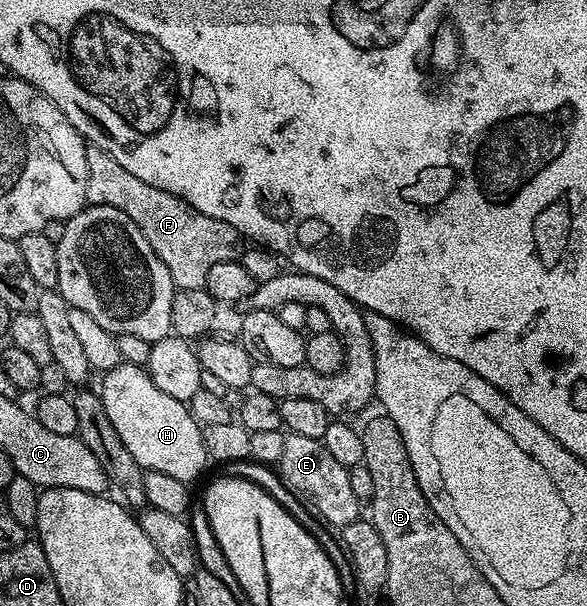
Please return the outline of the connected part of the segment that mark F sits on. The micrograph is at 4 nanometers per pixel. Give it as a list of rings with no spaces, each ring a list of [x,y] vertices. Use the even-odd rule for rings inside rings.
[[[87,145],[88,188],[86,201],[91,206],[111,206],[120,208],[140,232],[144,232],[144,240],[152,244],[152,252],[160,256],[164,268],[168,268],[168,276],[172,276],[175,287],[180,290],[203,288],[208,280],[208,271],[215,264],[235,261],[243,253],[243,239],[232,228],[232,224],[224,224],[224,220],[212,220],[212,216],[204,216],[204,212],[196,212],[182,198],[172,196],[172,192],[164,192],[160,188],[152,188],[152,184],[144,184],[132,172],[125,170],[108,152],[99,146]]]

